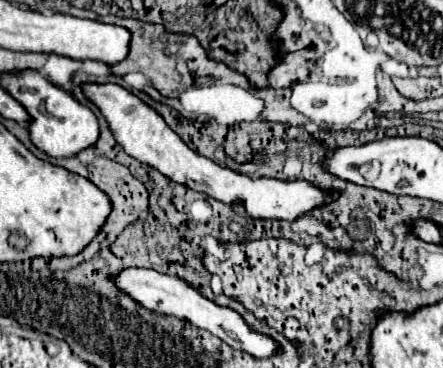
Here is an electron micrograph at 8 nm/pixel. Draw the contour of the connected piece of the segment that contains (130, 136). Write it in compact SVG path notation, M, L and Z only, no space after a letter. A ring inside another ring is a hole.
M86 82L80 86L84 96L98 106L106 122L110 124L110 130L116 138L116 142L124 148L126 154L132 158L156 168L170 180L184 184L192 190L204 192L224 204L242 204L246 208L246 214L250 218L260 220L296 220L304 216L306 212L320 208L324 204L330 204L338 200L338 192L326 192L324 188L308 182L308 180L272 180L272 178L250 178L246 174L238 174L230 168L222 168L216 162L200 156L198 152L190 150L180 136L164 122L164 118L144 104L138 96L128 92L126 88L118 84L92 84Z

